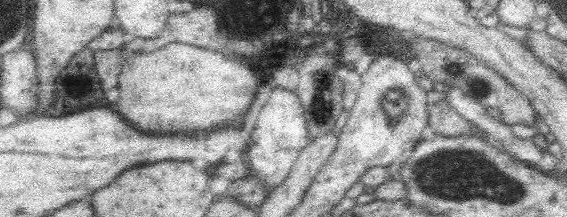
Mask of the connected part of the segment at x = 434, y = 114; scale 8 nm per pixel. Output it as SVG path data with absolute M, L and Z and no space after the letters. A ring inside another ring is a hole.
M437 87L428 92L428 110L429 126L434 129L437 136L446 138L476 135L484 143L492 145L492 147L498 147L500 151L510 152L503 146L503 142L492 141L488 131L482 129L482 127L476 127L472 121L466 119L466 116L462 116L453 106L450 106L443 92L438 90Z

